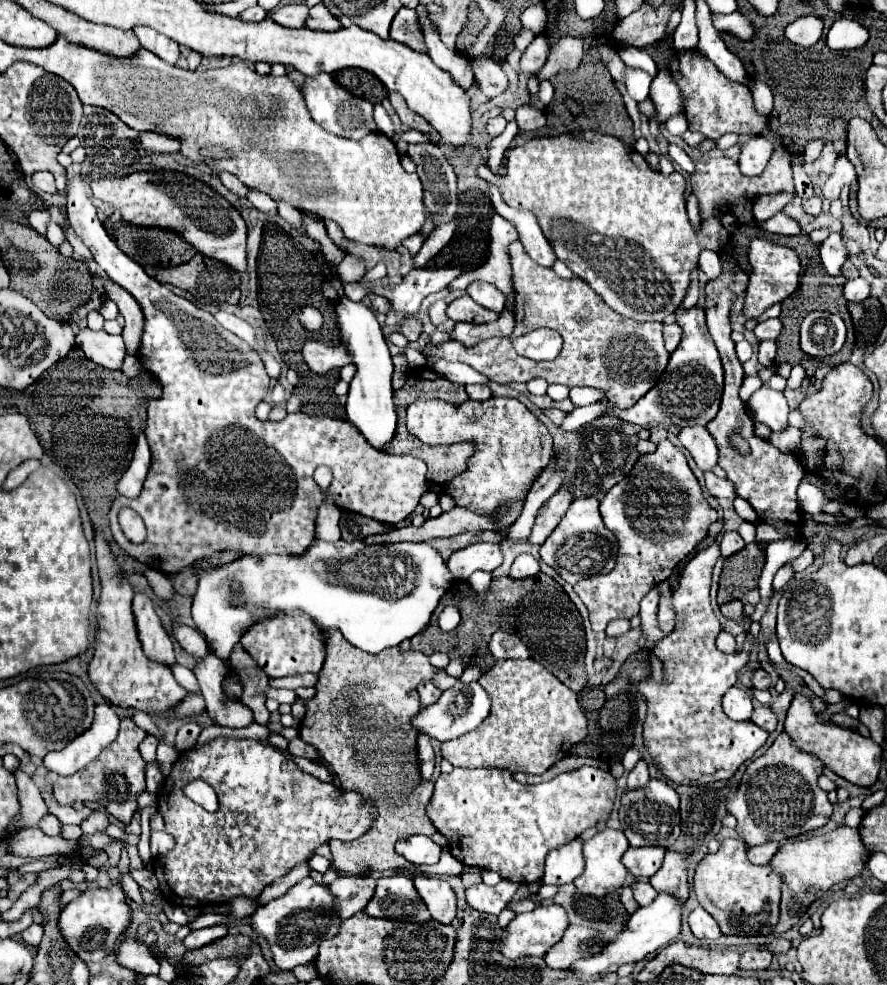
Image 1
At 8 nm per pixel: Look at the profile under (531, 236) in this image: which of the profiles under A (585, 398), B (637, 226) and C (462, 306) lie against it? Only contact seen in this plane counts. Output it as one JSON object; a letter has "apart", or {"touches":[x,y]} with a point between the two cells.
{"A":"apart","B":{"touches":[538,224]},"C":"apart"}

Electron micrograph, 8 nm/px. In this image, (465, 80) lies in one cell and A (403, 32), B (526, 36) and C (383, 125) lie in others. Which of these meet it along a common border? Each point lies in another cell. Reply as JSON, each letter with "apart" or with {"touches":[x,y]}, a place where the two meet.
{"A":{"touches":[422,30]},"B":"apart","C":"apart"}

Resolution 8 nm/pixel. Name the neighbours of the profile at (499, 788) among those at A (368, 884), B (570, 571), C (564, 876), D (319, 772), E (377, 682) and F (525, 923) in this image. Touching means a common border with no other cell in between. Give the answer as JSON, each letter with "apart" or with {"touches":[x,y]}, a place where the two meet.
{"A":"apart","B":"apart","C":{"touches":[550,851]},"D":"apart","E":{"touches":[426,808]},"F":"apart"}

